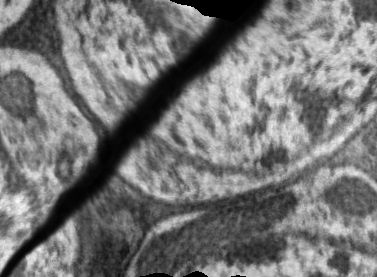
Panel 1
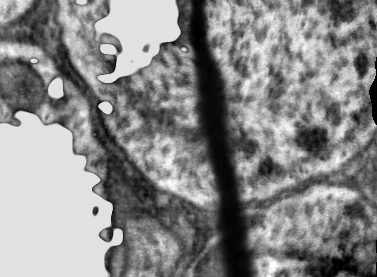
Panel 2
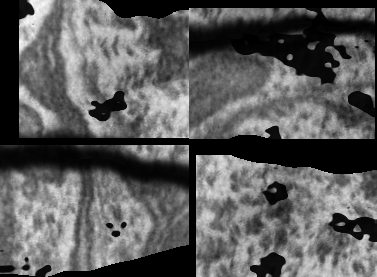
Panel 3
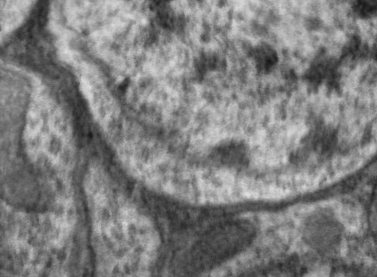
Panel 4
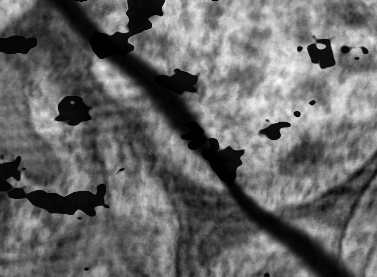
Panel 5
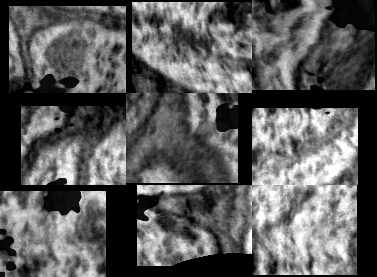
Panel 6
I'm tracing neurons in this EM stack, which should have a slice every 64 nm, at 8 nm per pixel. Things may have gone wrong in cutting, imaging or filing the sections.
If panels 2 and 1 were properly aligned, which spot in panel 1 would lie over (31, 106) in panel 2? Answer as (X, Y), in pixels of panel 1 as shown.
(30, 122)

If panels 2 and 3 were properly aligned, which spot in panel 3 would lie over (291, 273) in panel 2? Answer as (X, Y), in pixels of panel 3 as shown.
(324, 115)

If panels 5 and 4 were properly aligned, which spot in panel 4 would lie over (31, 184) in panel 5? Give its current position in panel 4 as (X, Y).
(13, 210)

